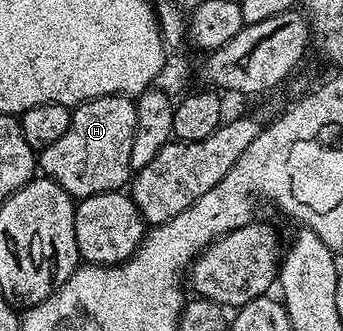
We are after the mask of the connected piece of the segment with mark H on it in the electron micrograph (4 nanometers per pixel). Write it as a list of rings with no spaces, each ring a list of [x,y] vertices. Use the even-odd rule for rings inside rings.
[[[127,95],[98,97],[74,106],[65,133],[38,154],[38,168],[75,199],[122,190],[133,173],[129,151],[137,123],[135,106]]]

